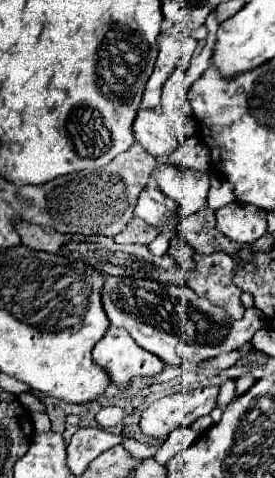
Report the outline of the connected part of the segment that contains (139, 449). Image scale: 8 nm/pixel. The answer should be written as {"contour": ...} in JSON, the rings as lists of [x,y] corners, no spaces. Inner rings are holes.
{"contour":[[[124,439],[120,445],[126,451],[130,451],[130,455],[134,455],[136,459],[140,459],[140,457],[154,457],[154,453],[158,451],[158,447],[152,447],[152,445],[146,445],[146,443],[136,443],[132,439]]]}

